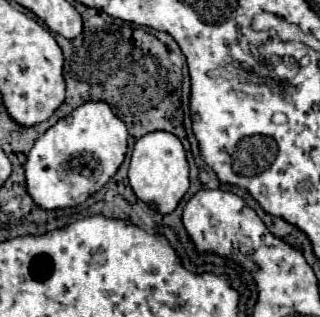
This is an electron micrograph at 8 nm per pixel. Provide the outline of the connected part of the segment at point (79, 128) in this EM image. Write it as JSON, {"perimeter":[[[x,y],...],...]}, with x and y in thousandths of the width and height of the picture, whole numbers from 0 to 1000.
{"perimeter":[[[269,322],[206,372],[181,379],[100,461],[75,517],[81,593],[100,637],[144,662],[225,656],[319,599],[363,549],[394,492],[394,391],[350,360],[331,322]]]}

